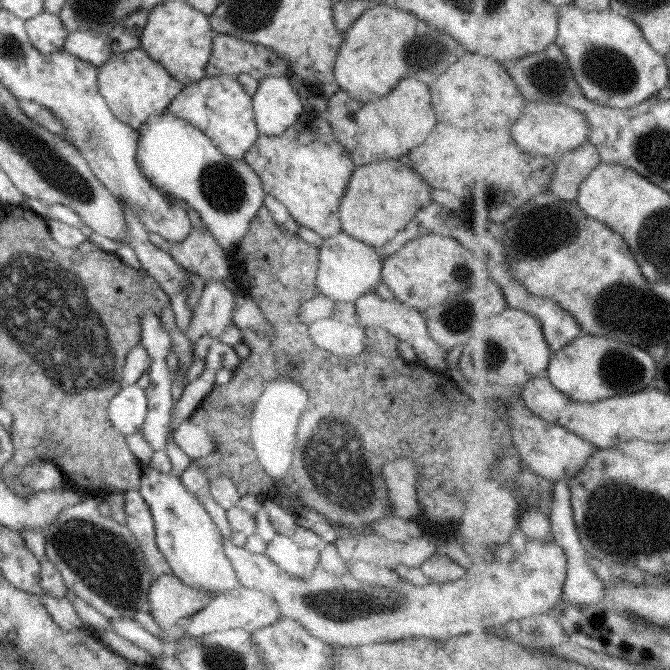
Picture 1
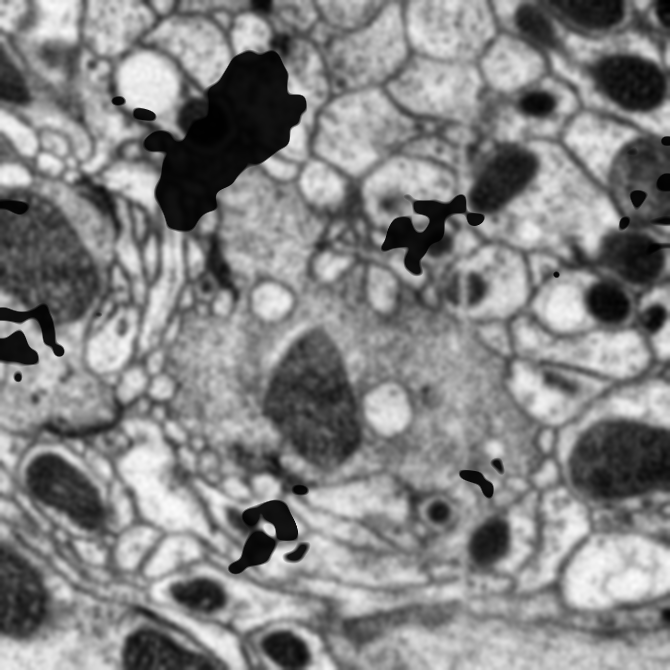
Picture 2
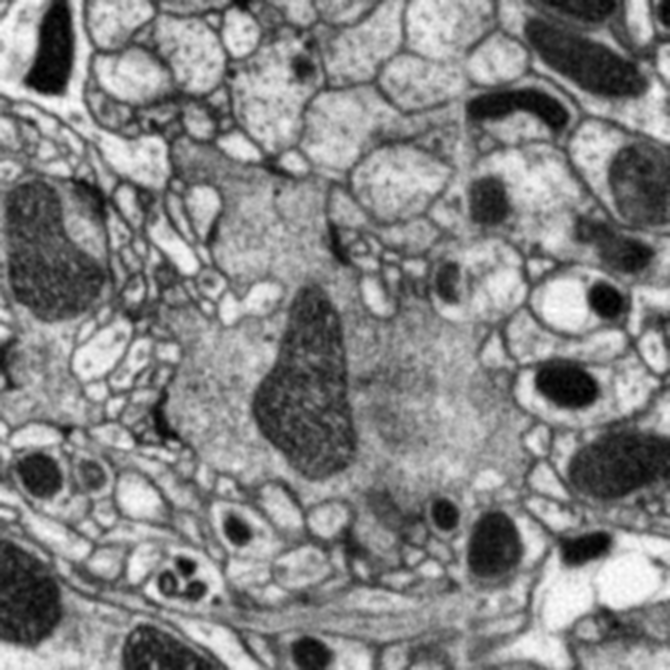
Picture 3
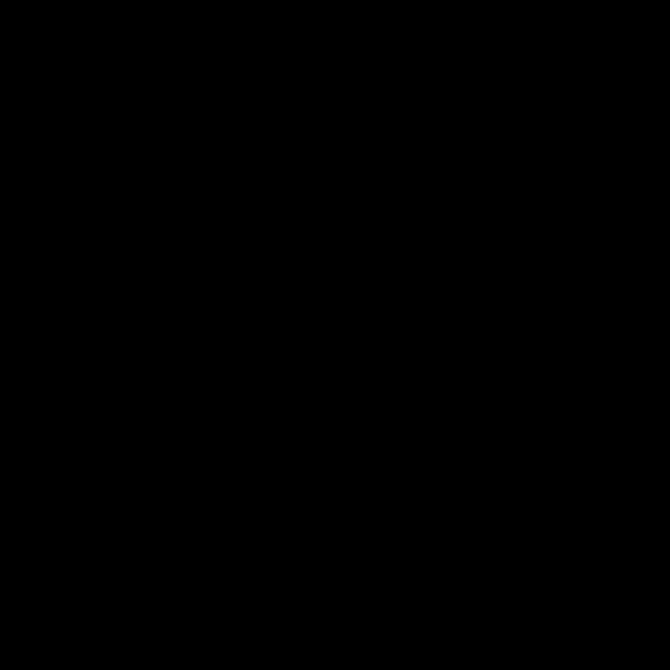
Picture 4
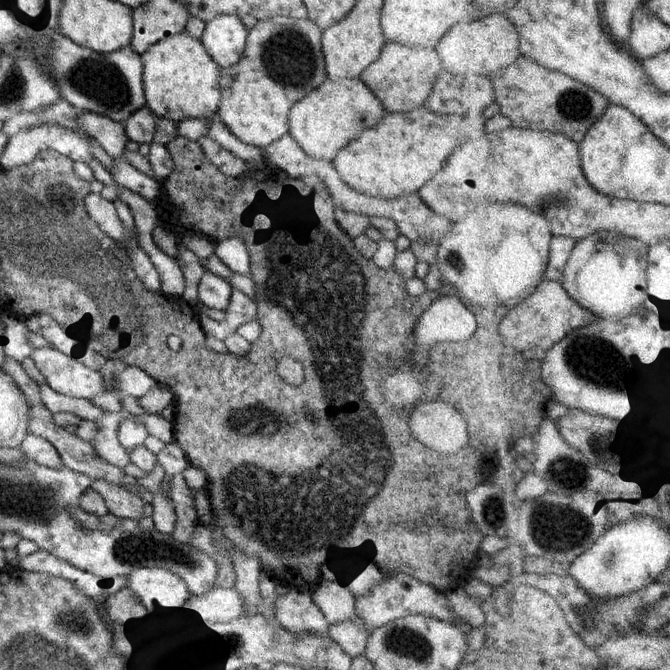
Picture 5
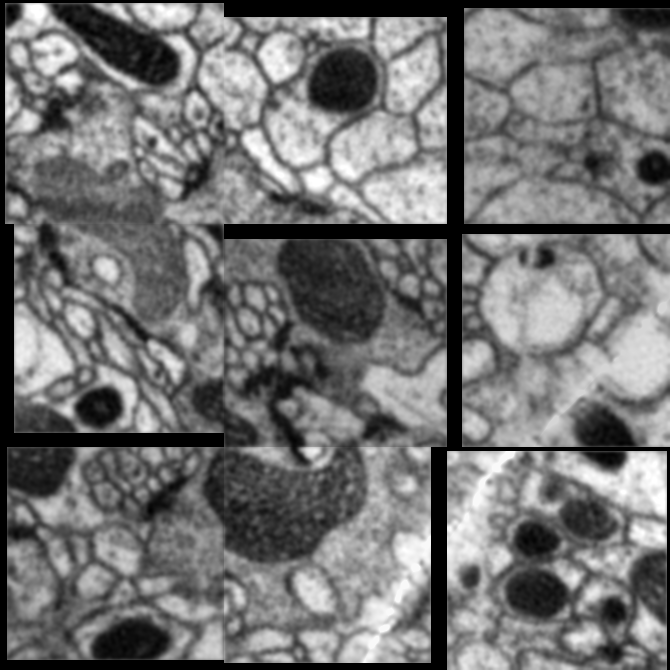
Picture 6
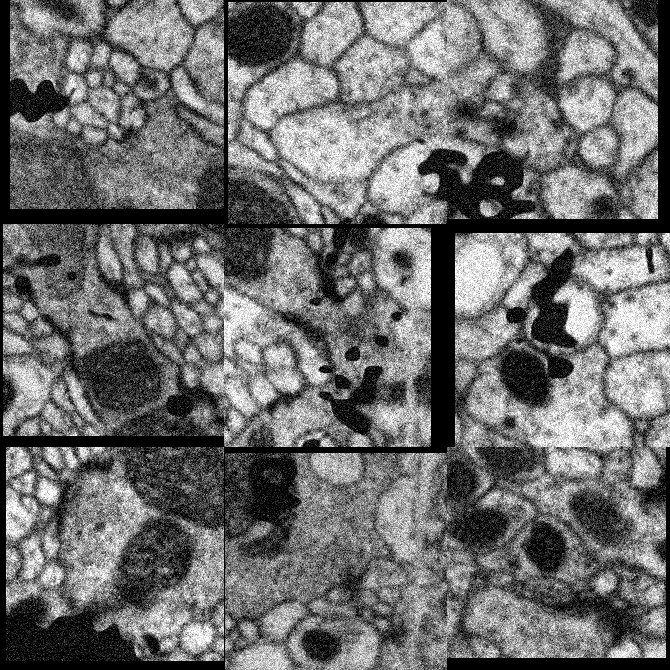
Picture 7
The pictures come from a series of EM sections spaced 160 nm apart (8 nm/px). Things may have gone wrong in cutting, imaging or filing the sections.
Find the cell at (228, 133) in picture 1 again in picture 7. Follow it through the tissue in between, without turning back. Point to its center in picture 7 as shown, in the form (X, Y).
(148, 28)

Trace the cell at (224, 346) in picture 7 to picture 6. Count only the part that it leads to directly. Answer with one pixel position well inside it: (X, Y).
(412, 402)

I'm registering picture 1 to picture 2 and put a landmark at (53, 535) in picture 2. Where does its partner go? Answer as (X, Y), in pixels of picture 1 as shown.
(68, 598)

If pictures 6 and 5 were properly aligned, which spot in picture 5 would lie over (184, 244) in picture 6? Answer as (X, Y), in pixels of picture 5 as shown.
(143, 270)

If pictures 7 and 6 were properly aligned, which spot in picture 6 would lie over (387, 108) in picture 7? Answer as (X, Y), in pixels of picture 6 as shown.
(483, 144)

